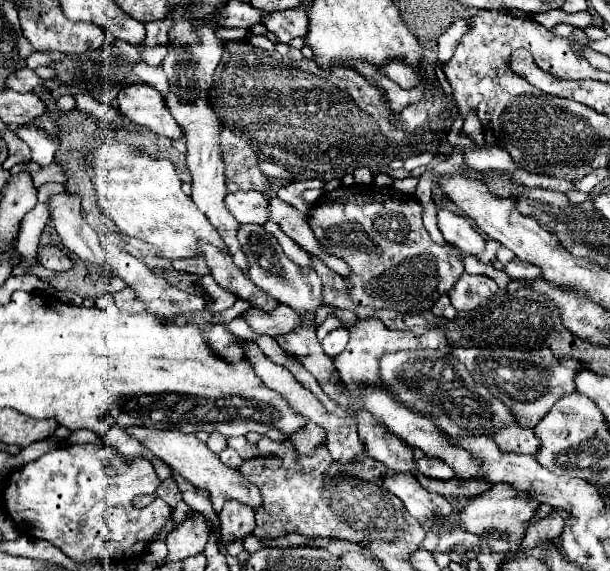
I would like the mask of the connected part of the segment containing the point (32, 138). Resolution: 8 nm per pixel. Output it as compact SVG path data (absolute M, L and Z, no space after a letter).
M22 127L16 135L32 149L32 161L40 167L48 167L54 161L58 151L56 139L48 139L48 135L44 135L44 131L36 131L36 127Z

